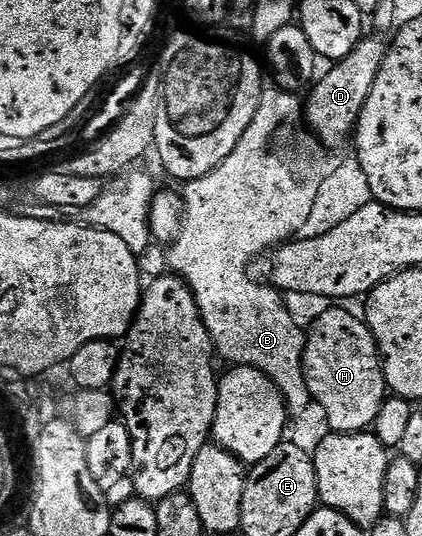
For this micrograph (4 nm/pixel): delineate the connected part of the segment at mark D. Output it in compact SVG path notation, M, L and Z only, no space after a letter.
M363 36L351 53L344 55L342 61L331 64L330 70L326 74L323 72L313 82L309 90L310 98L305 98L304 101L304 121L306 117L307 123L310 124L309 132L323 145L339 147L338 145L344 144L345 141L347 144L348 138L355 132L360 115L364 111L364 103L372 91L372 83L376 83L376 75L386 58L387 48L387 42L381 36Z

